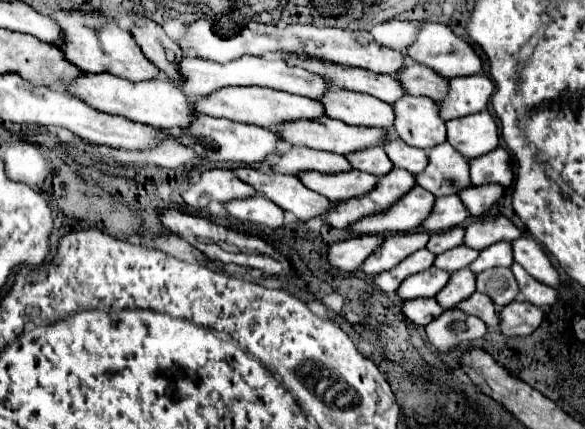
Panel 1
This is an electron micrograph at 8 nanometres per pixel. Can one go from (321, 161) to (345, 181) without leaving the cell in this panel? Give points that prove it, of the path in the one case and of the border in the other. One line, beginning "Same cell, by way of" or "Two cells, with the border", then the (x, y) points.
Two cells, with the border (297, 176), (297, 174), (300, 174), (301, 172), (317, 171), (324, 172), (325, 174), (330, 174), (346, 172), (351, 168)

